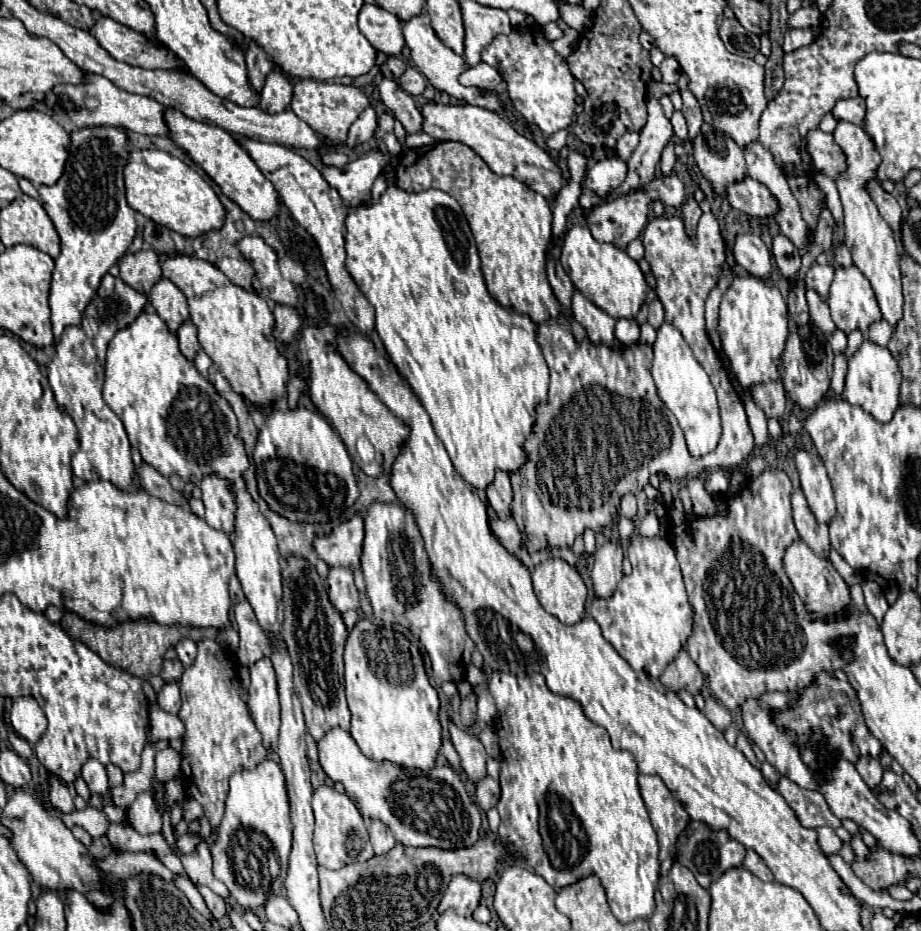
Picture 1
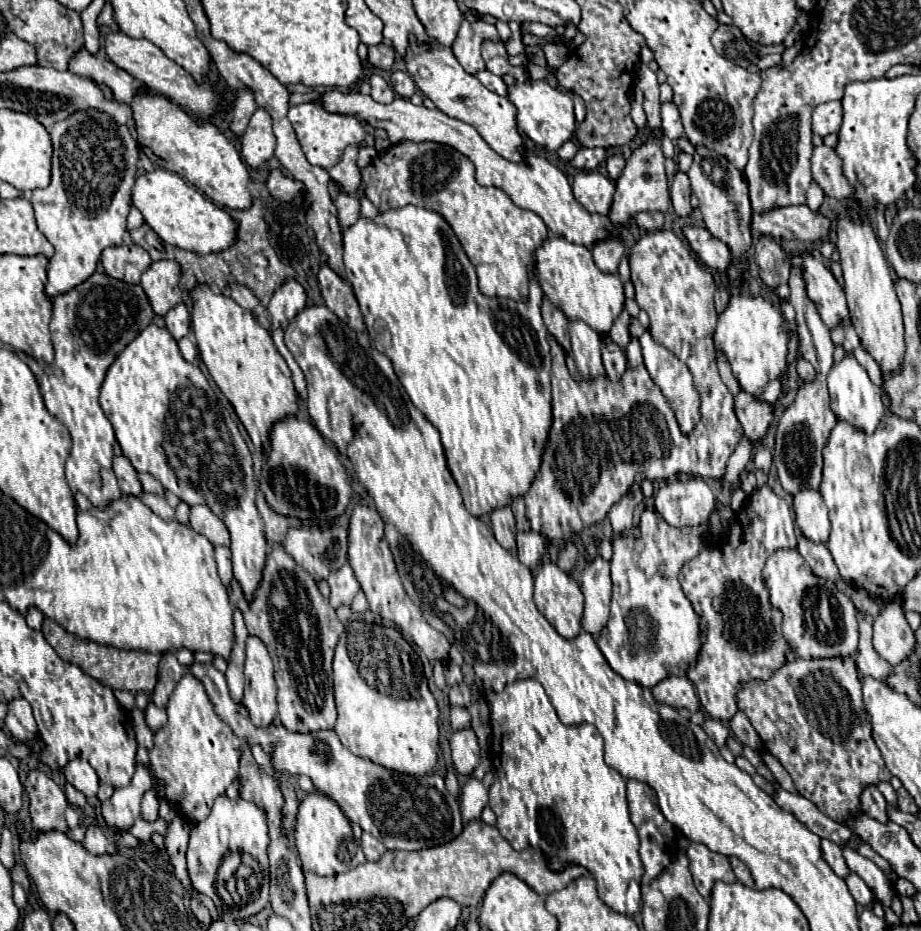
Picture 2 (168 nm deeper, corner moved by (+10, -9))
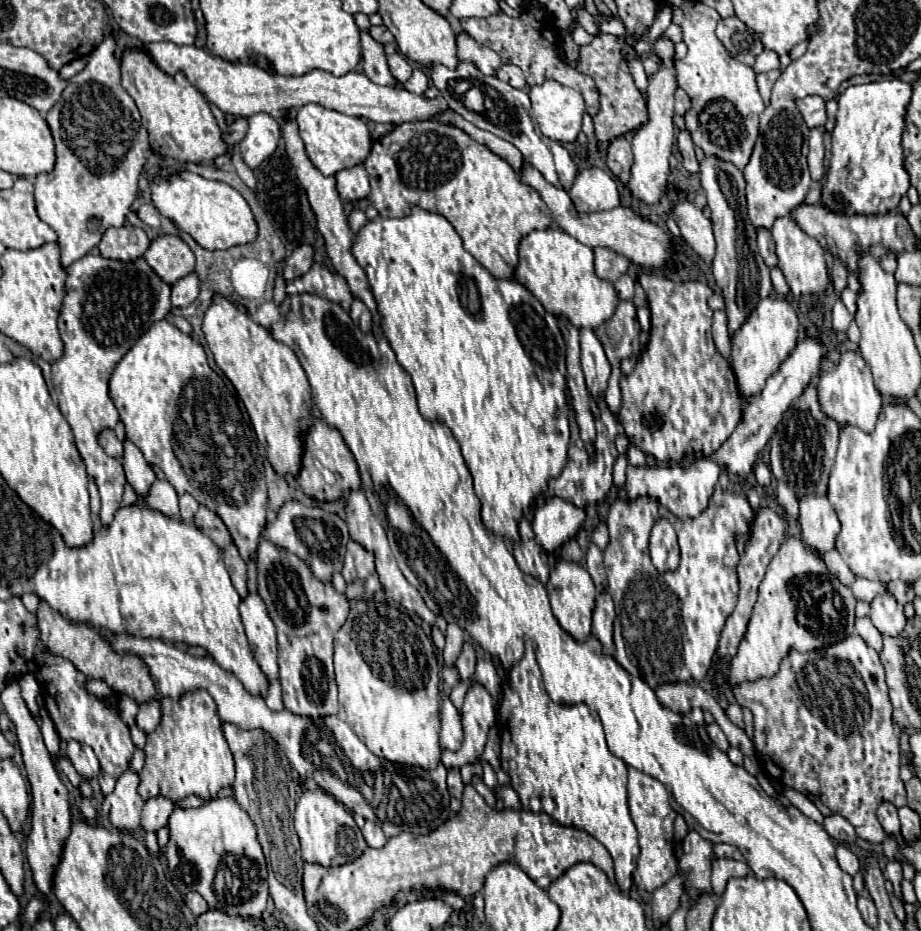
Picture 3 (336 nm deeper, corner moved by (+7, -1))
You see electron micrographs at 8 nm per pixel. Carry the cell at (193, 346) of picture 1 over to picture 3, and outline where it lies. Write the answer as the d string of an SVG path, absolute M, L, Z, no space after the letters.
M195 272L179 278L179 280L173 284L173 290L171 290L171 302L173 302L173 306L185 308L185 306L189 306L197 296L199 296L199 278L197 278Z

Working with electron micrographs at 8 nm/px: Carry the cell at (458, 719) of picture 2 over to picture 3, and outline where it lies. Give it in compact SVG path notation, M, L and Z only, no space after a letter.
M443 698L441 702L441 748L457 752L463 742L463 730L461 730L461 716L457 708L451 704L449 698Z

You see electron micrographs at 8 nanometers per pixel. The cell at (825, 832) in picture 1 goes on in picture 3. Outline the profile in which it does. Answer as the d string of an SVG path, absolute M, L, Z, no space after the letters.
M837 846L837 860L839 860L839 866L849 874L849 876L855 876L859 872L859 860L857 856L847 848L847 846Z

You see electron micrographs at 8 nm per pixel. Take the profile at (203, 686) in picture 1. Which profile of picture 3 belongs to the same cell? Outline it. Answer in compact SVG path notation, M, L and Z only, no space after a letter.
M195 690L179 696L177 700L163 698L161 724L147 734L145 766L139 772L139 796L143 800L165 796L173 802L187 796L211 800L221 788L229 788L235 780L233 754L223 738L221 718L209 692Z

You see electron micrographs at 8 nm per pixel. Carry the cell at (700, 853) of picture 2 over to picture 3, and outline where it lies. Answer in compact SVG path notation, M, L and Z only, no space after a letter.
M717 858L717 860L713 860L713 870L711 870L713 894L717 898L721 898L729 878L747 876L749 872L751 872L751 868L747 866L747 862L739 862L739 860L731 860L731 858Z

